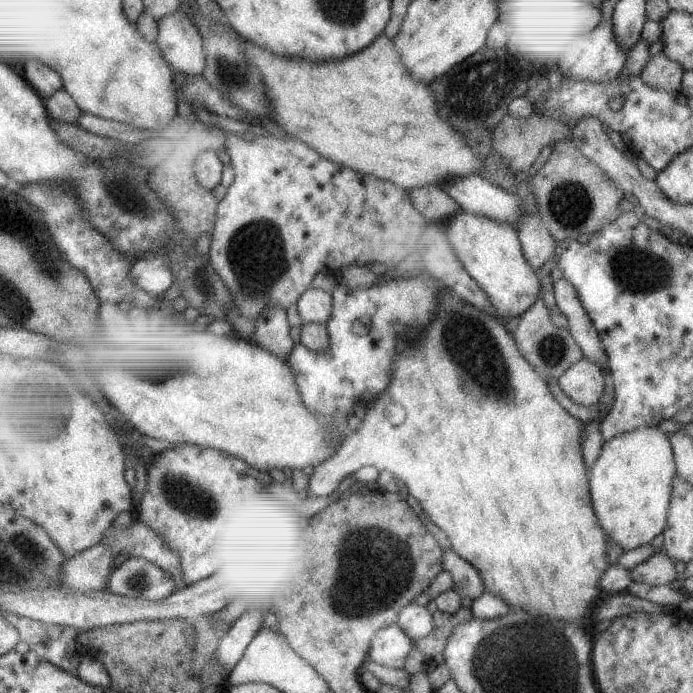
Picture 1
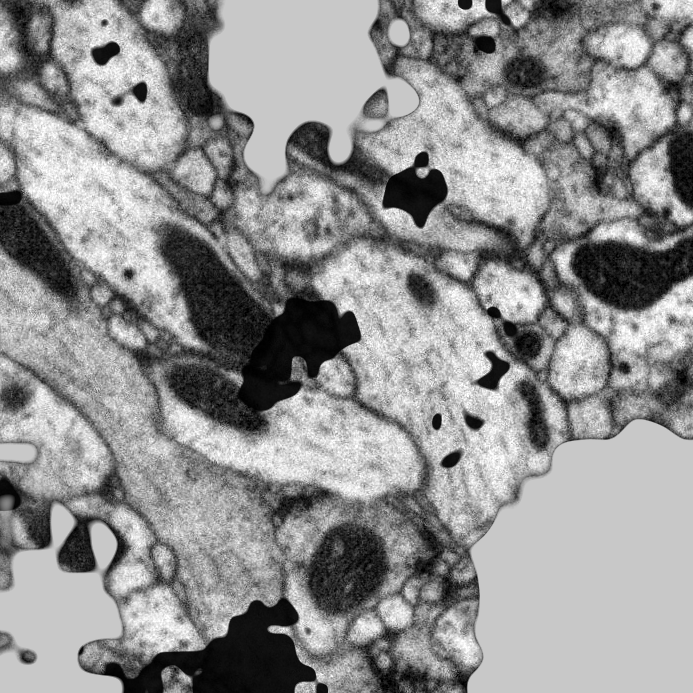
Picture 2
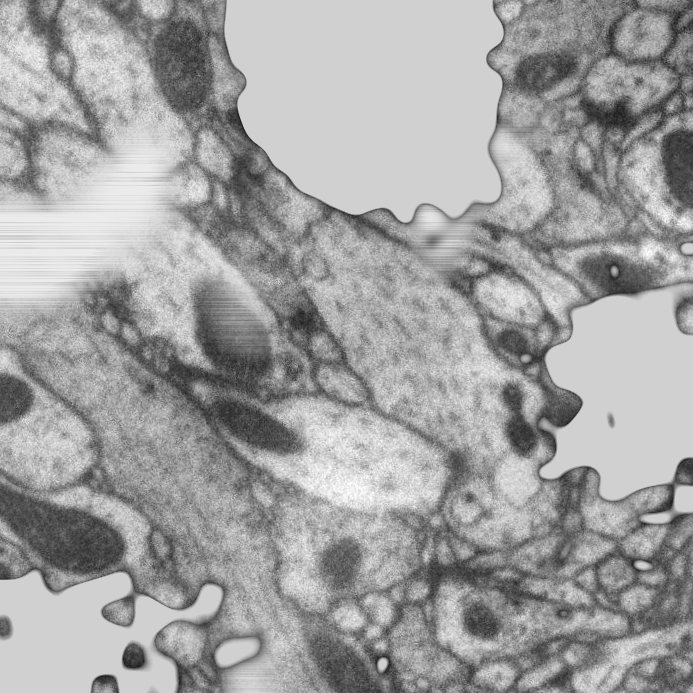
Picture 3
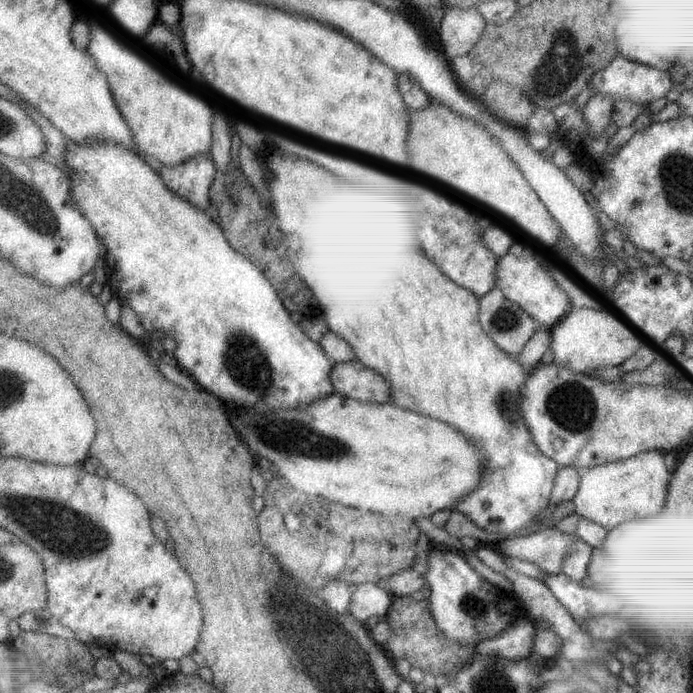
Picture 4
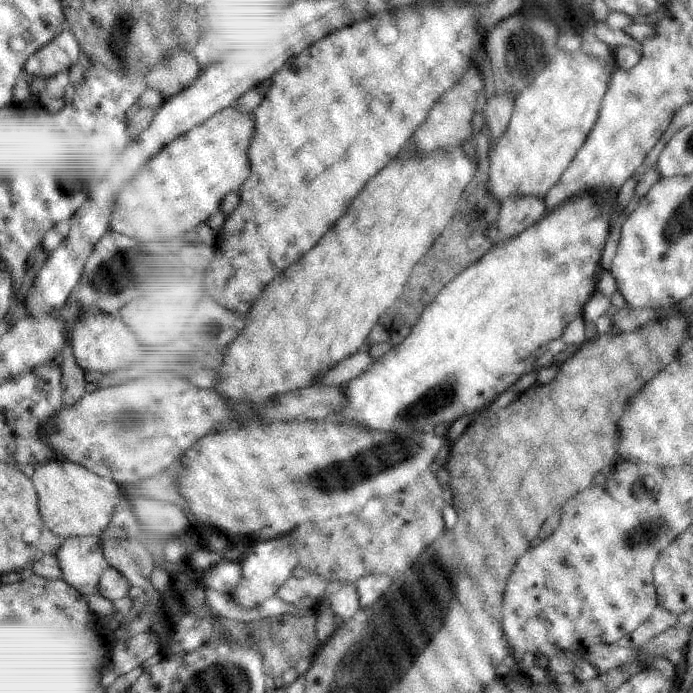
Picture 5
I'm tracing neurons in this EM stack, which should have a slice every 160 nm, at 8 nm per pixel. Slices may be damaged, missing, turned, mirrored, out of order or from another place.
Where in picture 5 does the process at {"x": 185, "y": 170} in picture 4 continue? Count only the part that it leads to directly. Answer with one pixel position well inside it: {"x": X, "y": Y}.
{"x": 513, "y": 215}

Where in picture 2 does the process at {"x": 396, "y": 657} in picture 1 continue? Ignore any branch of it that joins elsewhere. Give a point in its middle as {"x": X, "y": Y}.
{"x": 367, "y": 628}

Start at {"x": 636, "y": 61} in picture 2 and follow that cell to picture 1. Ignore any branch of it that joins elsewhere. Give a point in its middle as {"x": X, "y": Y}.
{"x": 596, "y": 56}

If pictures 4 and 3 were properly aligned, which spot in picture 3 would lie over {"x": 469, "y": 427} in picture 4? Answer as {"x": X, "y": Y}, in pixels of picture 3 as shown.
{"x": 463, "y": 438}

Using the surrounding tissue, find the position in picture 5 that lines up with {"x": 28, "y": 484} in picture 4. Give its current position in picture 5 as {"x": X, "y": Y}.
{"x": 668, "y": 490}

